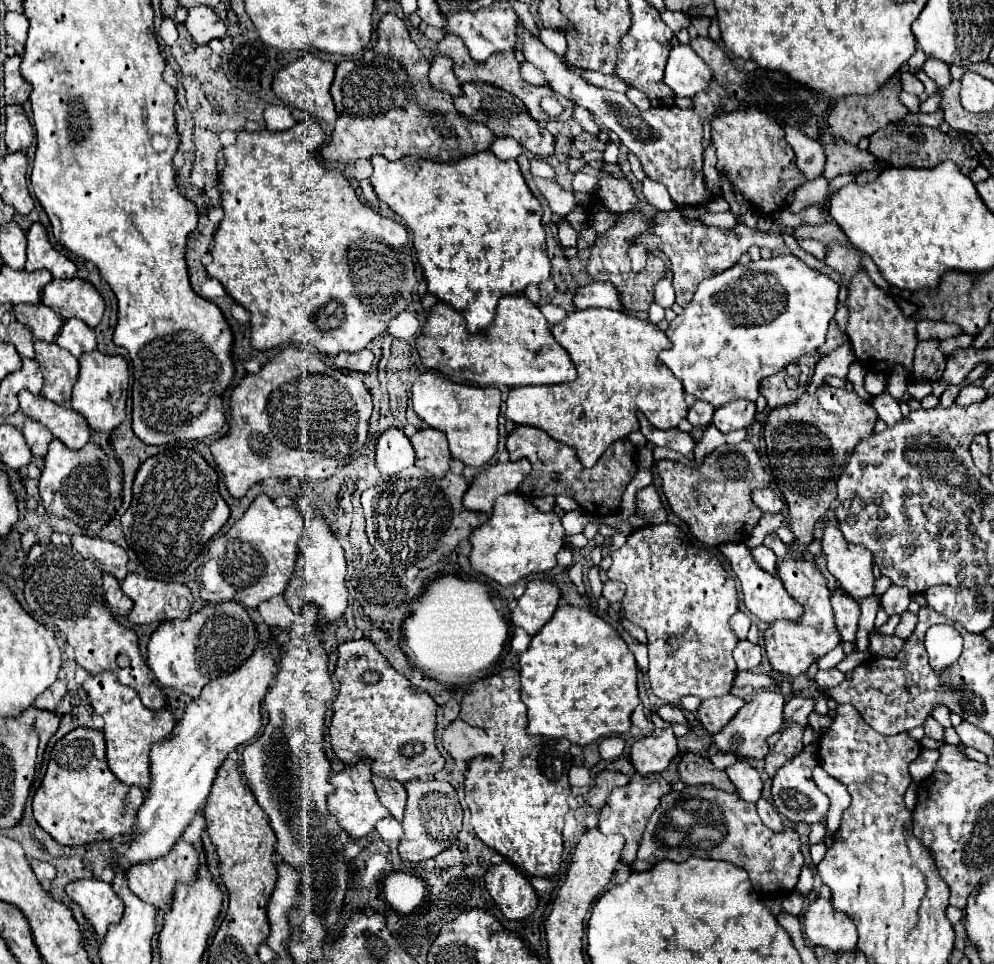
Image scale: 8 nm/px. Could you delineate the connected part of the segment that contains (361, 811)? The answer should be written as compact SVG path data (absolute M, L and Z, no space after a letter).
M363 759L357 765L339 771L337 775L331 777L331 783L333 783L335 791L333 791L333 795L327 797L327 809L331 811L331 815L335 815L339 819L339 825L353 839L361 839L361 837L369 835L375 829L375 823L389 815L389 811L379 803L379 799L375 795L375 787L371 783L371 761L369 759Z

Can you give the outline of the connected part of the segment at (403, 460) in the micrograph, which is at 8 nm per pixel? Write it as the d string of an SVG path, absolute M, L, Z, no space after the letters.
M387 429L377 439L375 465L379 473L391 477L415 463L415 451L401 429Z

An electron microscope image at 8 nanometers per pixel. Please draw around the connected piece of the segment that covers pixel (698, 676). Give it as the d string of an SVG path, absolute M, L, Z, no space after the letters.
M673 523L647 525L633 531L627 537L627 543L613 553L613 563L607 571L607 577L627 585L623 597L625 619L639 625L647 631L649 647L649 683L651 691L665 703L677 703L685 695L695 695L699 699L723 697L729 693L735 679L735 661L733 649L737 637L729 629L729 617L737 613L737 589L733 577L723 569L721 561L711 555L707 549L695 545L681 529Z

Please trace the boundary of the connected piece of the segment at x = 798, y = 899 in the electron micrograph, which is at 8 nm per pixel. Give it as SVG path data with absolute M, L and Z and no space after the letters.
M794 890L783 900L782 906L783 910L794 916L799 916L804 912L805 897L798 891Z

